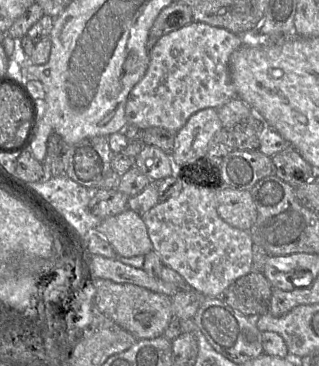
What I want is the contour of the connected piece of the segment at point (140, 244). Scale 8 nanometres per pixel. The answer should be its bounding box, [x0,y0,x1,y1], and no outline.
[95,208,153,257]

